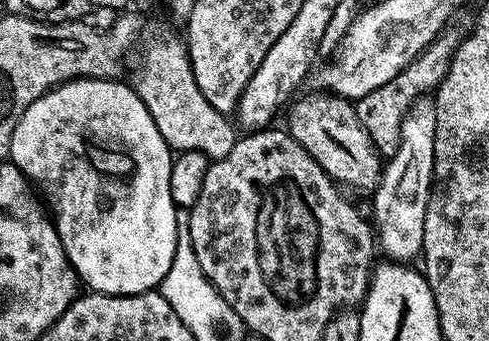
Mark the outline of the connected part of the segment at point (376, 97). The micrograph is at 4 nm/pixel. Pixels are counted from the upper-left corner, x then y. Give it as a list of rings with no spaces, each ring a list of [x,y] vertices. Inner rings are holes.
[[[443,39],[435,40],[411,66],[397,74],[390,82],[386,82],[386,86],[378,86],[378,90],[370,90],[370,94],[355,101],[358,122],[362,122],[366,134],[370,134],[372,145],[381,157],[392,156],[398,150],[400,127],[408,107],[418,96],[431,93],[448,72],[450,56],[447,51],[444,53],[444,43]]]

